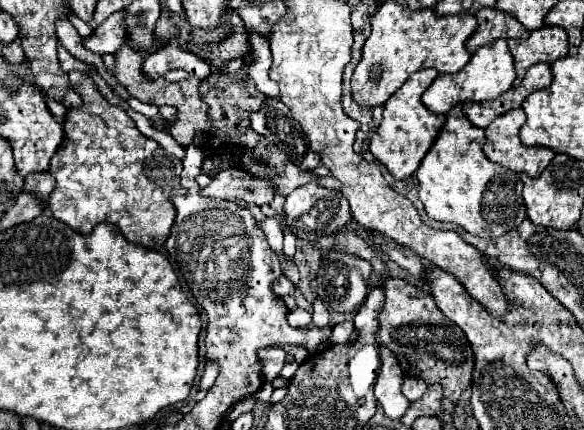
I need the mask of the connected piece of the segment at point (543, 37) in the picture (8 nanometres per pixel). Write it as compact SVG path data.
M541 27L531 31L529 39L509 39L509 51L515 59L517 79L521 83L525 71L535 63L553 63L567 55L567 35L561 27Z

